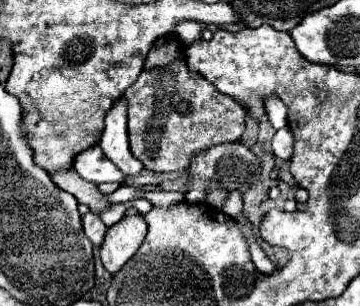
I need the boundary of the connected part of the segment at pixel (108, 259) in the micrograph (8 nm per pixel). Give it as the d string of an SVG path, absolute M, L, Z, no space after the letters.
M142 214L124 216L120 222L108 228L100 248L100 258L110 274L116 274L140 248L148 232Z

